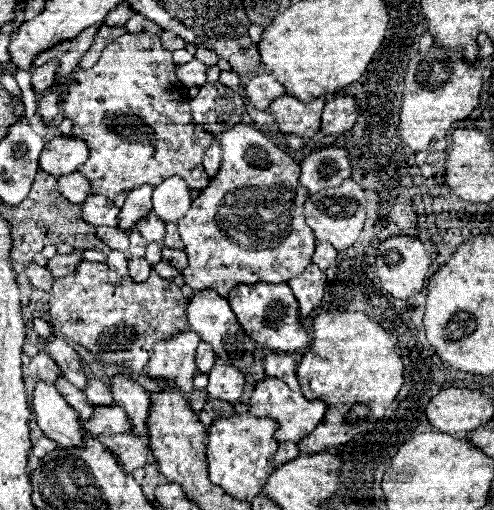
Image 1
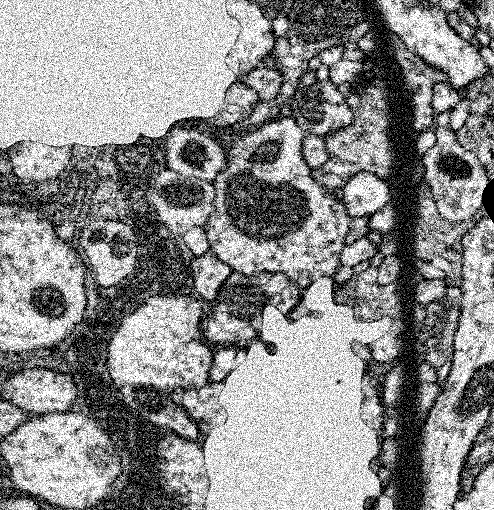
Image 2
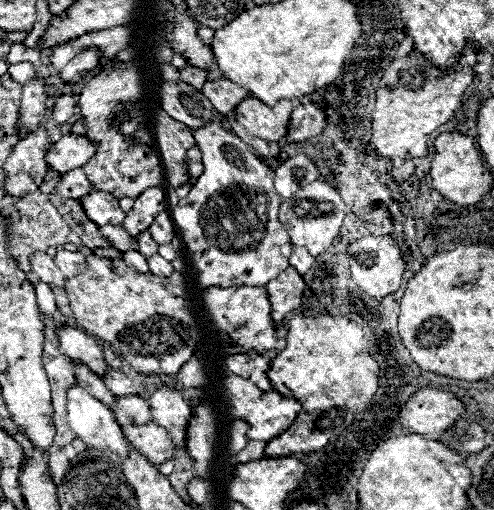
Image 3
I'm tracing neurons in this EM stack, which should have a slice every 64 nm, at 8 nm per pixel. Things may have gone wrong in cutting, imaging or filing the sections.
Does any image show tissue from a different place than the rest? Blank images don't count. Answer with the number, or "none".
none

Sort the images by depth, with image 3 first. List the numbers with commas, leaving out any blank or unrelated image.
3, 1, 2

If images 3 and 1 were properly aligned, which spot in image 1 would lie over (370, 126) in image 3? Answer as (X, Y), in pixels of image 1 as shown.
(391, 124)

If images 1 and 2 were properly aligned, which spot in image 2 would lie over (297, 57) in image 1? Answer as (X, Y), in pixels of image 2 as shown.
(239, 46)

